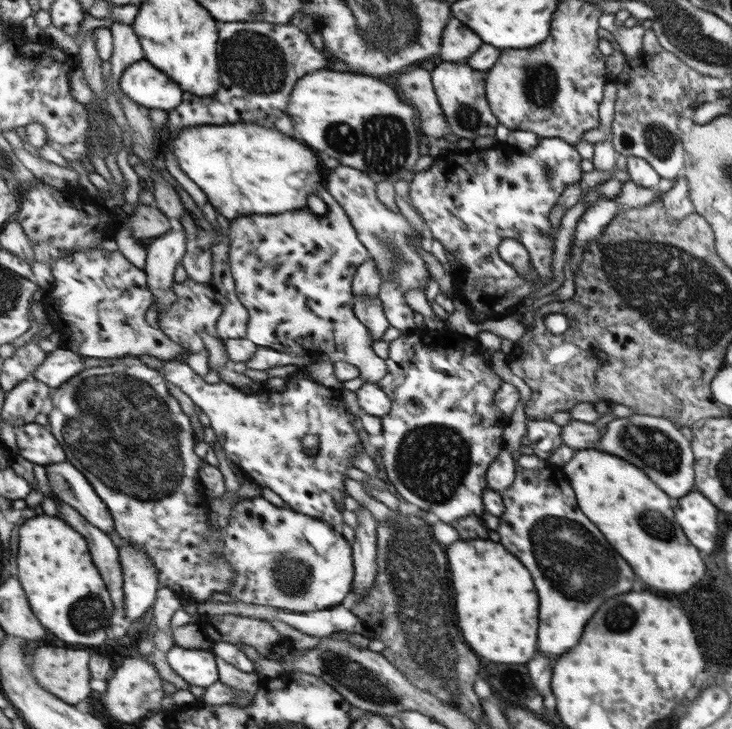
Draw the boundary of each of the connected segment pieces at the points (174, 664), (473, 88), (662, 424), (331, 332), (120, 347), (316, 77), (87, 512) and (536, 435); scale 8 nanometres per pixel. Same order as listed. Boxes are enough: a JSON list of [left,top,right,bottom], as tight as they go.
[[166,644,218,689],[432,61,500,140],[600,415,694,499],[227,188,388,383],[51,249,181,364],[288,70,420,182],[48,460,117,532],[525,418,563,460]]

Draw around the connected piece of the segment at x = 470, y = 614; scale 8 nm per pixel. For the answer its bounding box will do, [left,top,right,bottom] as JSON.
[450,540,538,664]

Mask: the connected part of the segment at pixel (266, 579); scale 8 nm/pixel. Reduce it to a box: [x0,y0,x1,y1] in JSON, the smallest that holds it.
[223,497,355,613]

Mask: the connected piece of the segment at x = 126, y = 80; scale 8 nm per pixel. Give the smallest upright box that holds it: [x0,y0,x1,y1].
[120,59,184,111]

